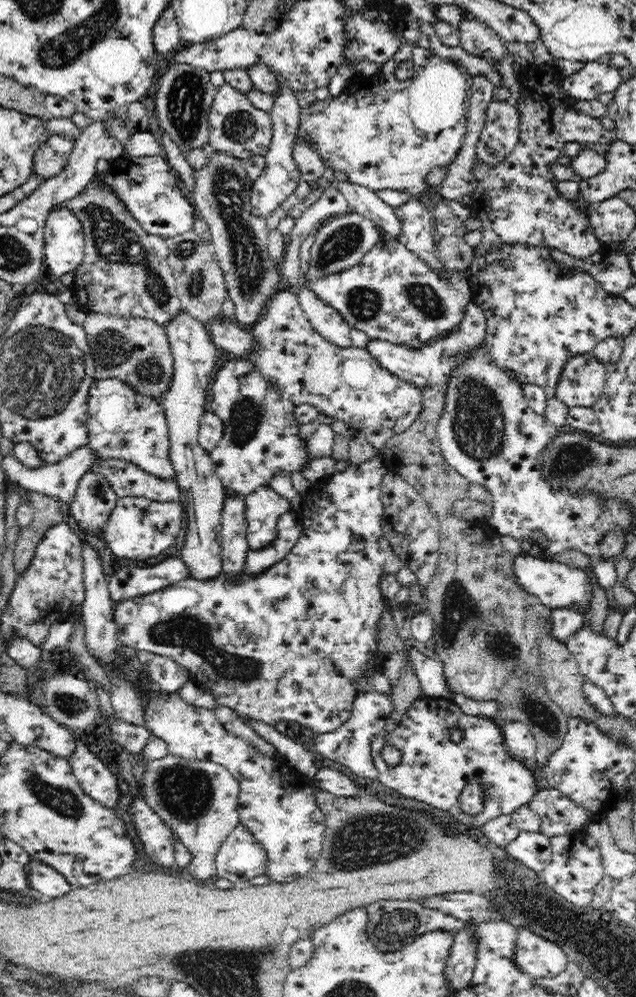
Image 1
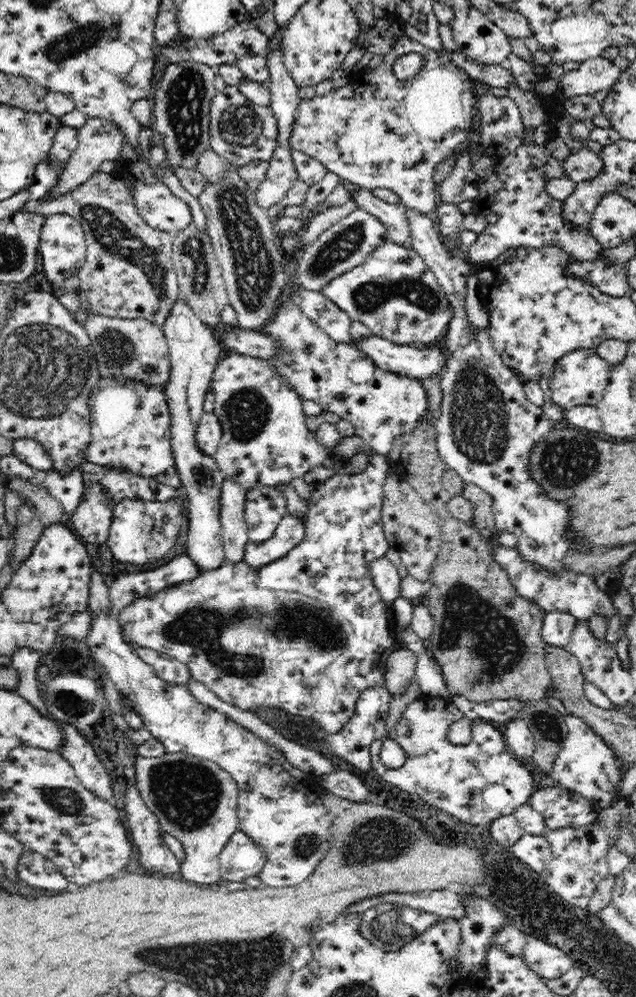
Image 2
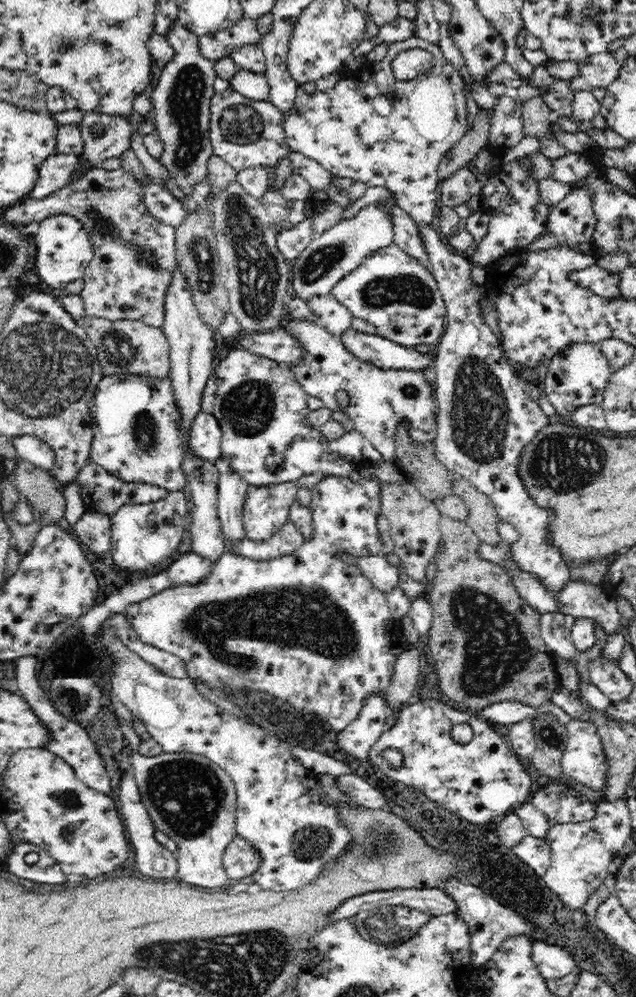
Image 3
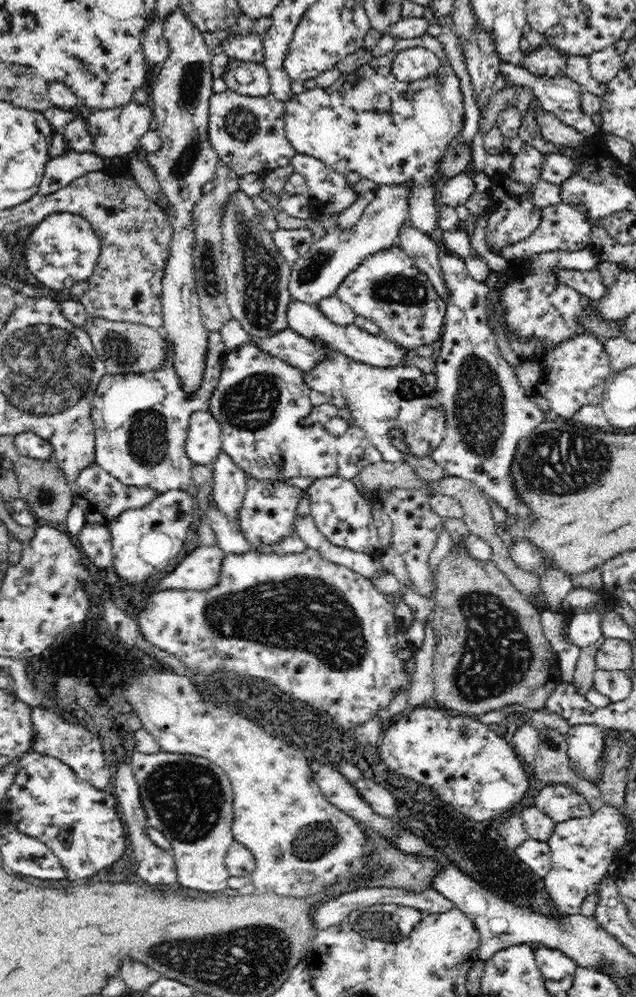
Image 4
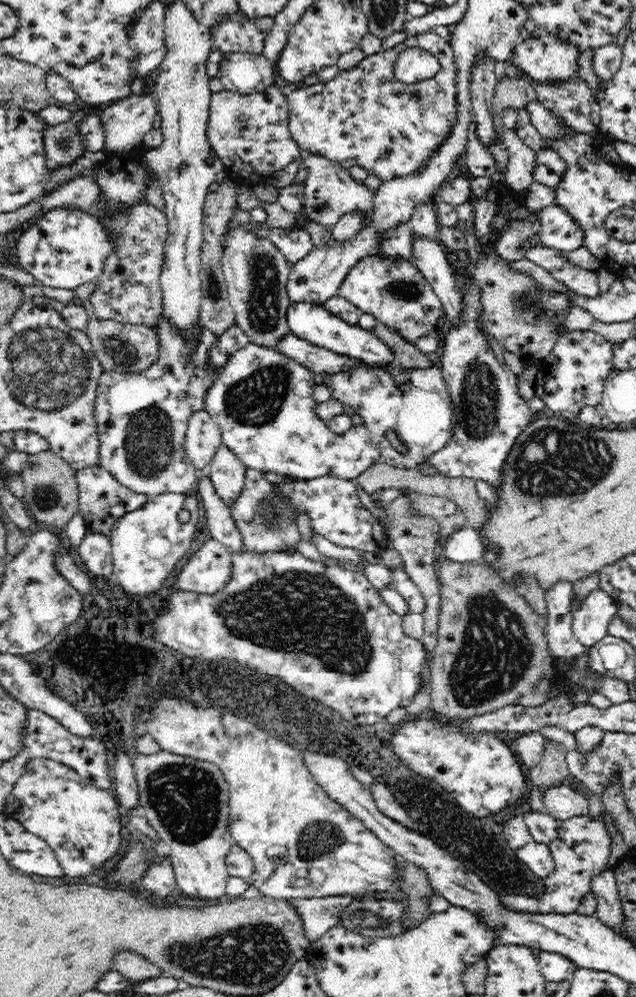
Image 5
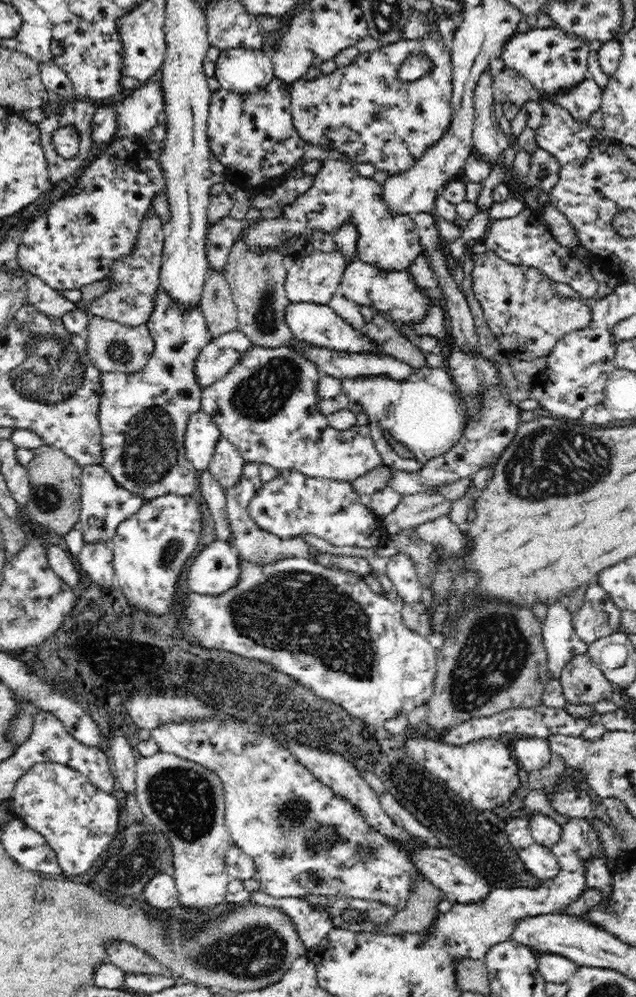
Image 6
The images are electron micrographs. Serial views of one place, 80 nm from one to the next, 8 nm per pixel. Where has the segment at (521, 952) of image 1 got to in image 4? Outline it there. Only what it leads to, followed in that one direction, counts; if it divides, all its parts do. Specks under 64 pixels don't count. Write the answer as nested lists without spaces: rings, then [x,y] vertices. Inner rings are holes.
[[[538,944],[534,946],[533,952],[535,962],[546,980],[560,980],[564,976],[575,974],[578,968],[578,964],[572,958],[555,947]]]

